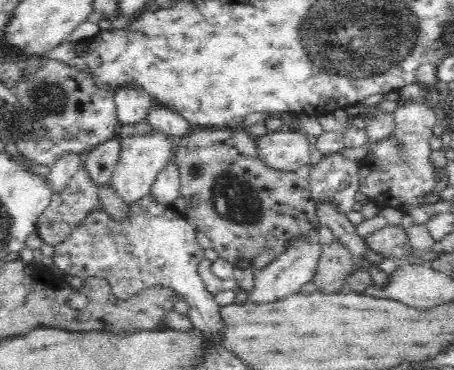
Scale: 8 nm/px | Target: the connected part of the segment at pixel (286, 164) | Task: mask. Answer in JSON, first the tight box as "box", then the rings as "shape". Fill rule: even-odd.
{"box":[257,126,311,172],"shape":[[[294,126],[257,138],[257,157],[270,169],[304,172],[311,165],[305,132]]]}

